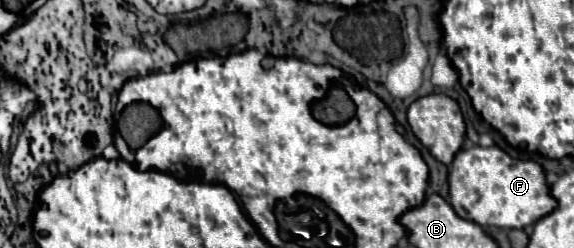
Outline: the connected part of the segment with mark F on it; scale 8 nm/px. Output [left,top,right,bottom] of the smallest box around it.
[449,146,555,228]

